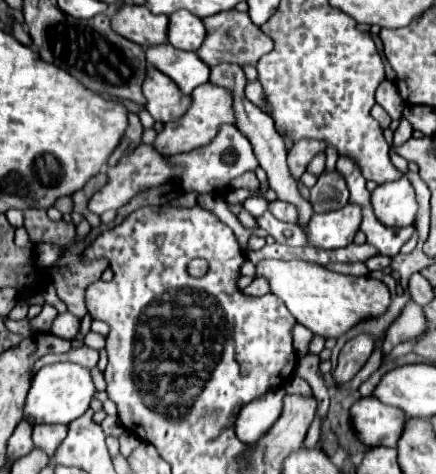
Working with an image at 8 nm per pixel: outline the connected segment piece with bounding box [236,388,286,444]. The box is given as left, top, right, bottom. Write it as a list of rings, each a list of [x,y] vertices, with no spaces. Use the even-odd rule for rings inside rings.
[[[284,388],[270,390],[268,394],[248,402],[240,410],[236,418],[236,436],[240,438],[240,442],[244,444],[256,442],[276,422],[282,410],[284,394],[286,394]]]

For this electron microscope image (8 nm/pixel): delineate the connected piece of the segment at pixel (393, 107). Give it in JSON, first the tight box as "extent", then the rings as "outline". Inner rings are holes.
{"extent":[376,80,404,120],"outline":[[[384,80],[376,90],[376,102],[390,114],[392,120],[400,120],[404,110],[404,100],[400,98],[396,86],[390,80]]]}

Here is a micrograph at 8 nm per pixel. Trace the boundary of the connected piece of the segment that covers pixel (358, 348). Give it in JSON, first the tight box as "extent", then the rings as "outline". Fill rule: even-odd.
{"extent":[334,334,374,382],"outline":[[[358,334],[356,338],[348,340],[338,356],[338,366],[334,370],[334,380],[348,382],[356,376],[356,372],[364,366],[364,362],[370,358],[374,350],[374,338],[372,334]]]}

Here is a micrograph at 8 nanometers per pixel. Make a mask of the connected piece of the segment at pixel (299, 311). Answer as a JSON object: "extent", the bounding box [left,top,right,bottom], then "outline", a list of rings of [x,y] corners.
{"extent":[256,258,390,338],"outline":[[[264,258],[258,260],[256,264],[256,278],[264,278],[270,286],[270,292],[274,296],[278,296],[286,308],[290,310],[290,314],[296,318],[298,324],[306,326],[308,330],[312,330],[314,334],[320,334],[324,338],[338,338],[340,334],[344,334],[348,328],[352,328],[356,322],[368,318],[368,316],[376,316],[382,314],[388,304],[390,304],[390,292],[384,286],[384,282],[370,278],[370,276],[344,276],[344,274],[336,274],[330,272],[328,268],[314,264],[314,262],[306,262],[306,260],[274,260],[274,258]]]}

